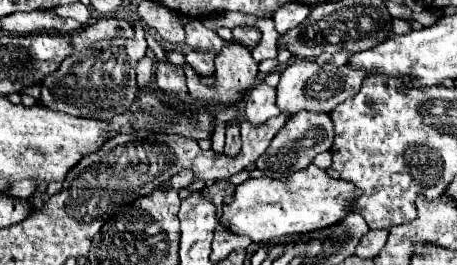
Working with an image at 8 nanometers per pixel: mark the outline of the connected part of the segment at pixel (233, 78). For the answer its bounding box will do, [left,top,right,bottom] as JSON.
[184,41,258,105]

